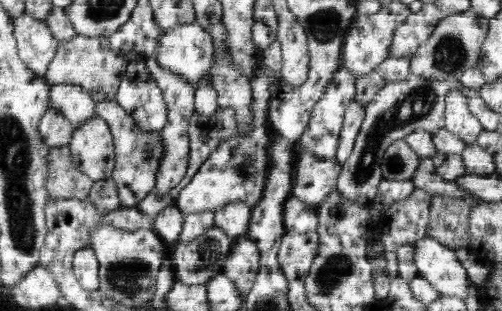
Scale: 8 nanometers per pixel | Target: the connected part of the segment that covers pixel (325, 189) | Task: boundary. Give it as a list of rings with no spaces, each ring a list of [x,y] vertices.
[[[297,152],[294,196],[308,206],[318,208],[332,192],[335,192],[340,171],[341,165],[335,159],[320,160],[309,154]]]

